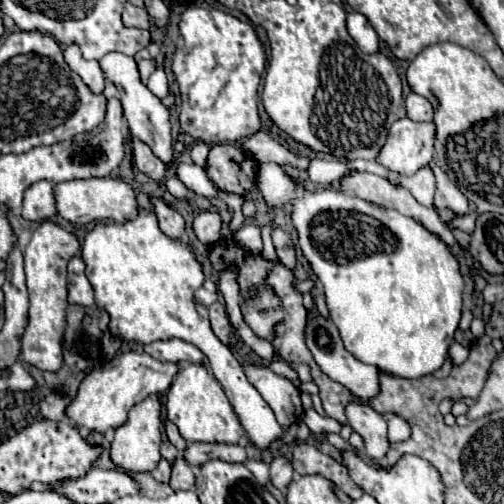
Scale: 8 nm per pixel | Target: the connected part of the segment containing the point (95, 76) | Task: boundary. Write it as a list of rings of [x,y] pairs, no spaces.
[[[73,44],[67,46],[65,50],[65,62],[69,64],[69,68],[81,76],[81,80],[85,82],[85,86],[93,92],[93,94],[103,94],[103,86],[105,86],[105,76],[99,68],[97,60],[85,60],[81,56],[81,50]]]

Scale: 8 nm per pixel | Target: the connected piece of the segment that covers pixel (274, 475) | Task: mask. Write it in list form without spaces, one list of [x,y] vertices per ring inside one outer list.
[[[277,456],[271,460],[271,482],[279,488],[285,490],[293,478],[293,466],[285,456]]]

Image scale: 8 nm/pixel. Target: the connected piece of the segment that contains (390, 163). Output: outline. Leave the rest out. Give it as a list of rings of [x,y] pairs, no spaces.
[[[401,118],[389,128],[387,144],[381,156],[377,156],[377,162],[399,174],[415,174],[433,160],[433,154],[435,124]]]

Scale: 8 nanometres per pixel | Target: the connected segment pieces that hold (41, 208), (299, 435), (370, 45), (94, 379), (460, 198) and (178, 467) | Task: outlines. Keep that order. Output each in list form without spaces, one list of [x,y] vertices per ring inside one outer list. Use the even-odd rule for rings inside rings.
[[[41,180],[31,184],[23,194],[21,216],[31,222],[41,222],[55,216],[53,208],[53,182]]]
[[[139,208],[139,216],[135,220],[127,220],[123,224],[99,222],[85,236],[81,256],[87,264],[85,274],[95,290],[95,302],[111,316],[109,330],[129,342],[149,344],[155,340],[181,338],[197,346],[207,356],[215,380],[223,386],[251,444],[259,452],[269,450],[275,440],[297,444],[309,438],[311,432],[303,422],[295,422],[289,428],[277,422],[269,404],[261,398],[253,384],[249,384],[243,366],[233,356],[229,346],[225,346],[213,334],[207,308],[193,298],[193,292],[205,280],[203,266],[187,240],[169,238],[167,234],[163,234],[157,224],[155,212]]]
[[[359,12],[347,14],[347,32],[365,54],[377,52],[379,38],[377,38],[373,26],[369,24],[369,20],[363,14],[359,14]]]
[[[129,350],[85,376],[77,396],[67,408],[67,416],[73,418],[79,428],[107,432],[111,428],[125,424],[125,416],[129,408],[133,408],[133,404],[141,402],[147,396],[167,392],[175,374],[177,374],[175,362],[159,362],[157,358],[145,352]]]
[[[433,168],[435,176],[437,176],[437,192],[435,192],[435,206],[437,208],[453,208],[459,214],[467,212],[467,198],[463,196],[463,192],[445,176],[445,172],[441,168]]]
[[[179,454],[173,462],[173,472],[171,472],[171,488],[173,490],[193,490],[195,488],[195,474],[193,468],[185,462],[185,458]]]

